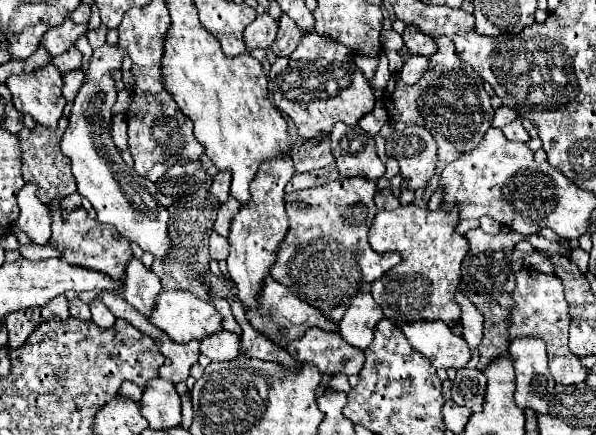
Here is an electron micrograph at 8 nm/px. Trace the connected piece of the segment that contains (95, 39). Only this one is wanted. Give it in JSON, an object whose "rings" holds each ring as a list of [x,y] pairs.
{"rings":[[[100,25],[98,29],[92,29],[86,33],[90,45],[96,49],[96,47],[102,47],[106,43],[106,33],[108,33],[108,27],[106,25]]]}

